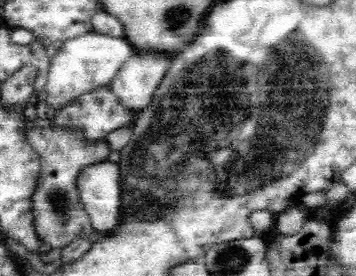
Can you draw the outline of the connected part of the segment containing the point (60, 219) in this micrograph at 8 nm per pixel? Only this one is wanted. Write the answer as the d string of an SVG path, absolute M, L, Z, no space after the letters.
M28 128L26 140L37 152L40 161L40 173L36 181L36 191L32 195L32 213L34 213L34 230L38 238L44 241L50 249L56 247L64 248L66 244L72 243L76 236L98 241L99 233L91 226L91 217L83 208L78 188L76 188L76 177L82 171L82 167L91 164L106 162L111 150L106 138L97 141L87 141L82 130L65 128Z

